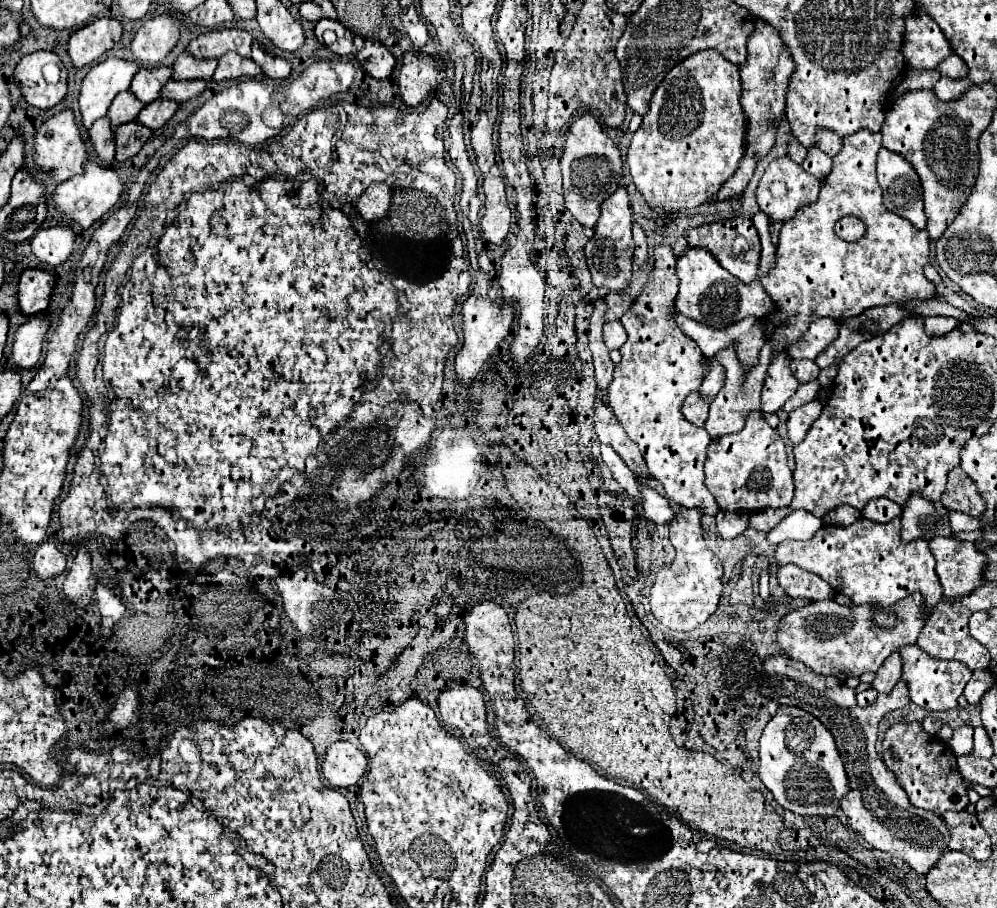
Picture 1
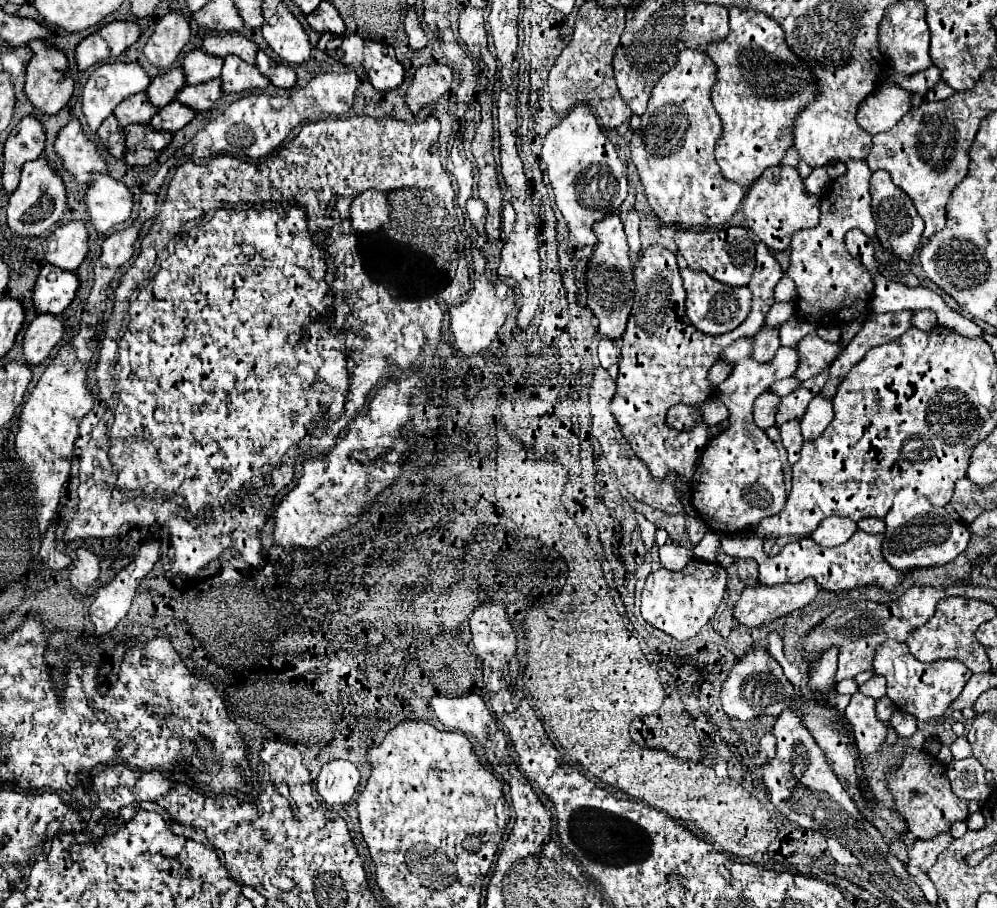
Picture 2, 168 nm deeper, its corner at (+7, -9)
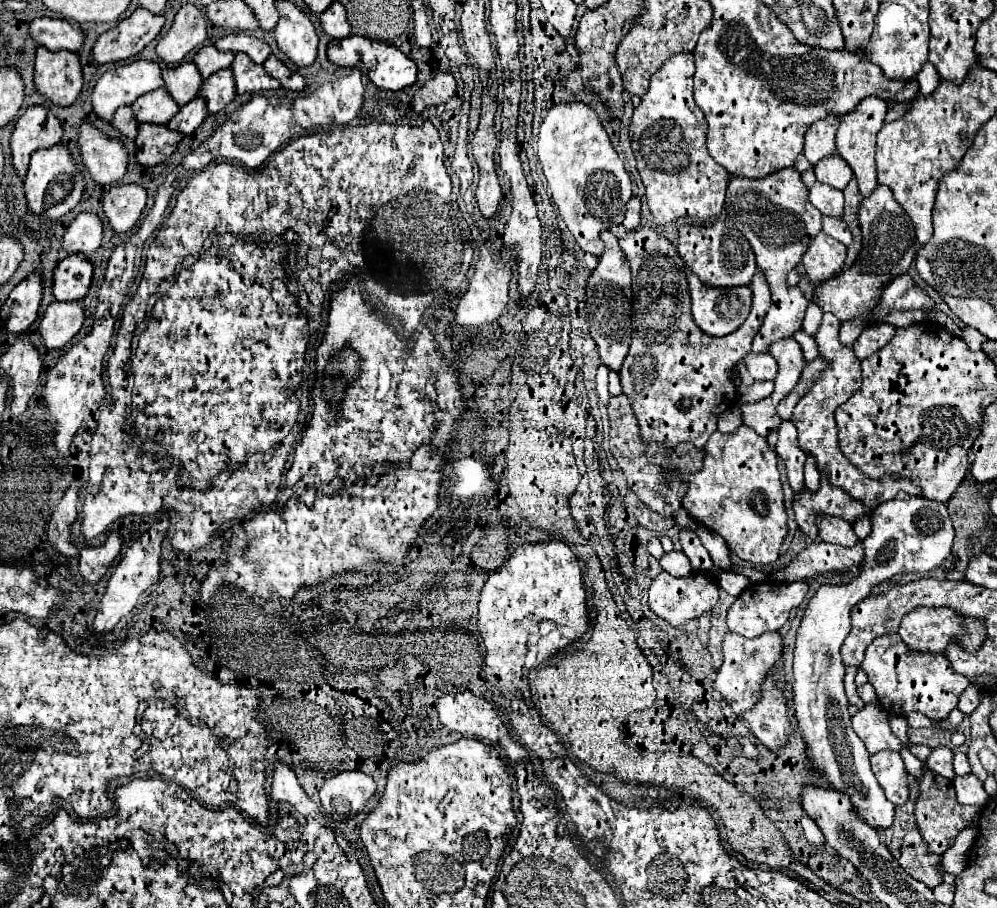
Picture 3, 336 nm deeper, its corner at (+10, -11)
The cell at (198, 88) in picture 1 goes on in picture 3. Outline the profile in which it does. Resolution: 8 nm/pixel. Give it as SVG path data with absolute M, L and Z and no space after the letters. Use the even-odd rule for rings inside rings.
M224 68L224 70L214 72L210 78L206 78L200 88L200 96L204 96L208 100L210 112L216 114L216 112L224 110L224 106L228 106L236 96L232 70Z

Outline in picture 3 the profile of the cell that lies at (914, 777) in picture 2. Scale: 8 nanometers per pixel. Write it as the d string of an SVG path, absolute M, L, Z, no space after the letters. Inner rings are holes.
M928 768L924 770L924 776L918 780L918 784L920 784L920 798L918 798L918 804L914 808L918 830L920 830L924 842L928 844L928 848L932 852L944 854L952 846L952 842L960 834L960 830L964 830L972 822L978 822L980 808L958 804L952 782L934 774L934 772L930 772Z

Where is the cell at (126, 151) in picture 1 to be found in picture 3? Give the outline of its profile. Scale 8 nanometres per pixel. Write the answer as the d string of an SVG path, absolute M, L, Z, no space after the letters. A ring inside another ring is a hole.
M140 124L136 138L136 158L142 166L164 162L184 136L162 124Z

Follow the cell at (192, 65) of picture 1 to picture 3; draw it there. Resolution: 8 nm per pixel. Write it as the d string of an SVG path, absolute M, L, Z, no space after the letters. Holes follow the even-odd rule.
M204 46L198 50L198 54L194 56L194 64L198 66L202 78L212 76L216 70L222 68L230 68L230 64L234 62L234 52L222 52L216 46Z

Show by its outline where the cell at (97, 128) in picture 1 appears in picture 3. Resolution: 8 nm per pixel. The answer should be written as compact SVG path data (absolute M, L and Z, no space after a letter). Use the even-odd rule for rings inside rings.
M122 106L122 108L116 110L114 120L112 120L112 126L114 126L116 130L120 130L124 136L132 138L132 140L134 140L136 134L138 134L138 120L134 118L134 112L132 112L130 106Z

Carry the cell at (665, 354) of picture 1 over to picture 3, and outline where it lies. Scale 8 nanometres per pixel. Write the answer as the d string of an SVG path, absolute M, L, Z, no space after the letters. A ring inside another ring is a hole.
M640 226L638 230L626 232L626 236L620 238L620 248L624 250L630 270L632 270L632 294L634 294L632 344L620 372L622 392L632 400L632 408L634 408L634 414L638 416L644 442L662 442L666 446L692 442L694 446L702 448L706 440L710 438L710 434L716 432L716 418L720 416L720 412L738 404L738 388L730 380L728 372L750 352L752 338L756 336L766 316L766 310L770 306L768 284L762 272L758 270L750 284L754 290L754 300L752 300L752 312L748 320L736 332L722 338L714 338L714 336L702 334L702 330L698 330L692 318L684 260L680 258L678 250L674 248L670 240L666 240L662 234L658 234L650 226Z

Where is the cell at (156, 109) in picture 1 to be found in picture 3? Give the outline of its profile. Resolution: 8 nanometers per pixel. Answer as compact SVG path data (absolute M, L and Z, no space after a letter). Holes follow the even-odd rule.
M194 98L192 102L180 108L180 112L168 122L168 128L178 130L182 134L192 134L204 122L206 116L208 116L206 102L202 102L202 98Z

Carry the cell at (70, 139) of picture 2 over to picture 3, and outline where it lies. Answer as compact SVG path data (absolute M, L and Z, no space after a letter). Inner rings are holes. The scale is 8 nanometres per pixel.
M84 122L80 128L78 144L88 172L100 186L114 184L124 178L128 166L128 150L124 148L122 140L110 138L90 122Z

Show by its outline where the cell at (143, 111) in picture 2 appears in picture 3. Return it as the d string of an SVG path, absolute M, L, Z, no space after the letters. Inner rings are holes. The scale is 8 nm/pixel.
M158 88L150 94L144 94L132 104L132 110L138 122L152 122L152 124L168 124L174 114L178 114L180 106L170 98L166 88Z

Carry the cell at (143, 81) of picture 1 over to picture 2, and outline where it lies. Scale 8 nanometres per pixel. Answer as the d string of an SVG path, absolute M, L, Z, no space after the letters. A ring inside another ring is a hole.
M173 68L165 74L159 74L151 80L149 88L145 90L145 94L149 96L149 102L157 108L163 108L165 104L169 104L173 100L173 96L177 94L177 90L181 90L185 86L185 74L179 68Z

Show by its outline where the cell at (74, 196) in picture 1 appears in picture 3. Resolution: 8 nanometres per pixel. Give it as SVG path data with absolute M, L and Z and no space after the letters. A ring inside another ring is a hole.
M140 184L114 186L104 196L104 214L114 232L128 232L136 226L142 210L146 208L148 194Z

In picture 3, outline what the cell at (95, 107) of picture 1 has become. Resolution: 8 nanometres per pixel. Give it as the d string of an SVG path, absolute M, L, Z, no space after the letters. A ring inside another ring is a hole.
M134 60L130 64L120 64L114 70L106 70L98 80L92 92L92 112L110 122L116 108L132 104L136 98L162 84L158 62Z

